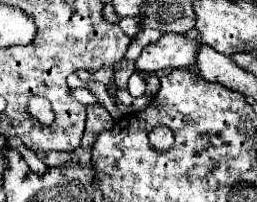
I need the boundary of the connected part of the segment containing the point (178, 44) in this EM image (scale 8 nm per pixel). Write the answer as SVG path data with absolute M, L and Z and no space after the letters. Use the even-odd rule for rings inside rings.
M163 34L157 42L143 48L135 68L143 72L161 72L165 68L183 68L195 62L195 40L181 34Z

